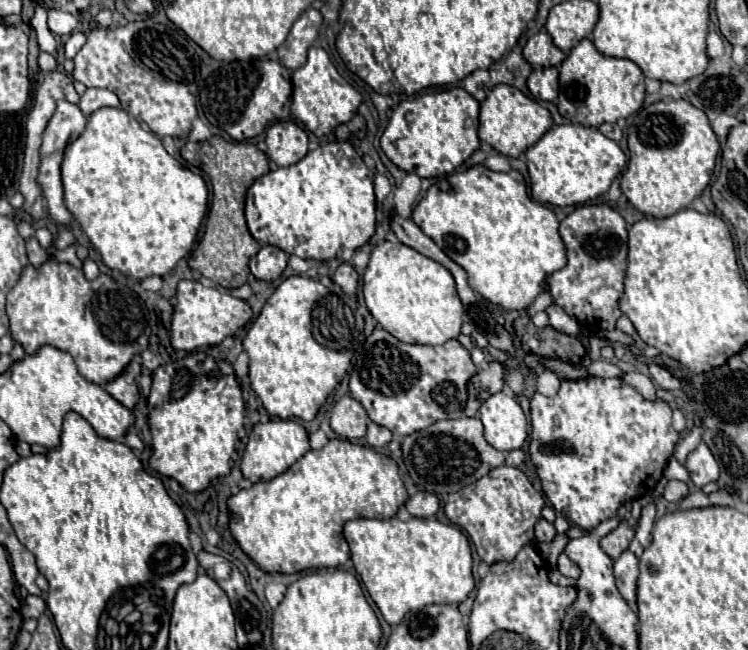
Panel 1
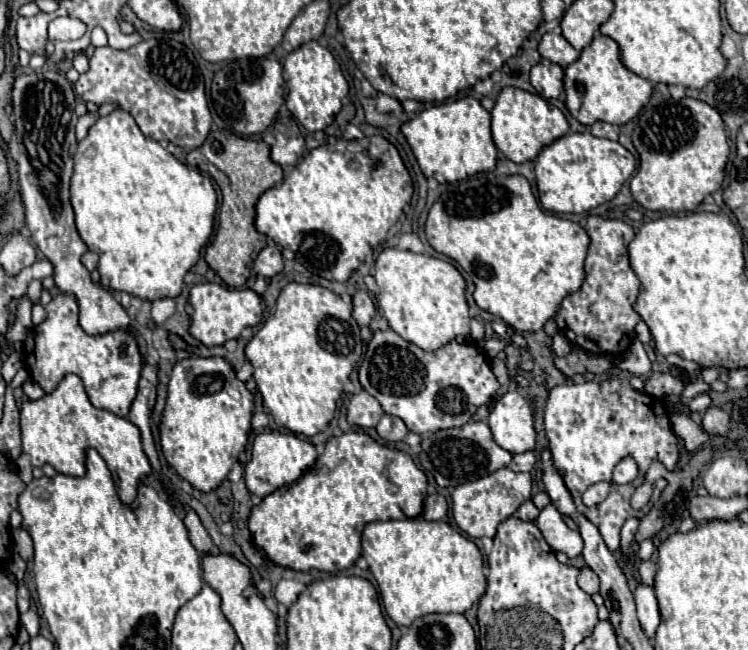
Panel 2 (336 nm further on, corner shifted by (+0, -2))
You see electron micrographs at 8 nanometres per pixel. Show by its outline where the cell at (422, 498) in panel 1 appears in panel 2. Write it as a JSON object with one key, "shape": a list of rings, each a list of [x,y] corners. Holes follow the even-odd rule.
{"shape":[[[434,493],[434,495],[428,495],[426,503],[424,503],[424,513],[422,517],[426,521],[438,521],[438,519],[444,519],[448,513],[448,503],[442,495]]]}

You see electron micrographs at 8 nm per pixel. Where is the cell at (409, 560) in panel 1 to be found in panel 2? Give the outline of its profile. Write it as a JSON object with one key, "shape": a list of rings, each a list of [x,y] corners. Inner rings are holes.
{"shape":[[[422,517],[402,521],[374,521],[362,533],[362,557],[366,557],[372,575],[378,581],[386,613],[398,627],[408,627],[414,619],[428,613],[466,613],[486,591],[484,561],[480,549],[444,521],[426,521]]]}

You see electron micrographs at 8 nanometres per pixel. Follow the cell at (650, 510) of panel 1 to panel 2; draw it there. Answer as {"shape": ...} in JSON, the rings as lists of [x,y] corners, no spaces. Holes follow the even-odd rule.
{"shape":[[[642,561],[640,567],[638,567],[638,571],[640,571],[642,581],[652,587],[654,585],[654,575],[656,575],[656,563],[654,561]]]}

